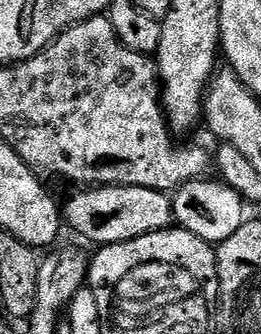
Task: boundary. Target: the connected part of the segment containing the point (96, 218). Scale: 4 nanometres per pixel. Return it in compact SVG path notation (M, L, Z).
M95 186L74 189L74 194L63 202L63 218L81 238L97 242L98 247L130 242L151 232L168 230L174 225L173 204L164 190L138 186Z

